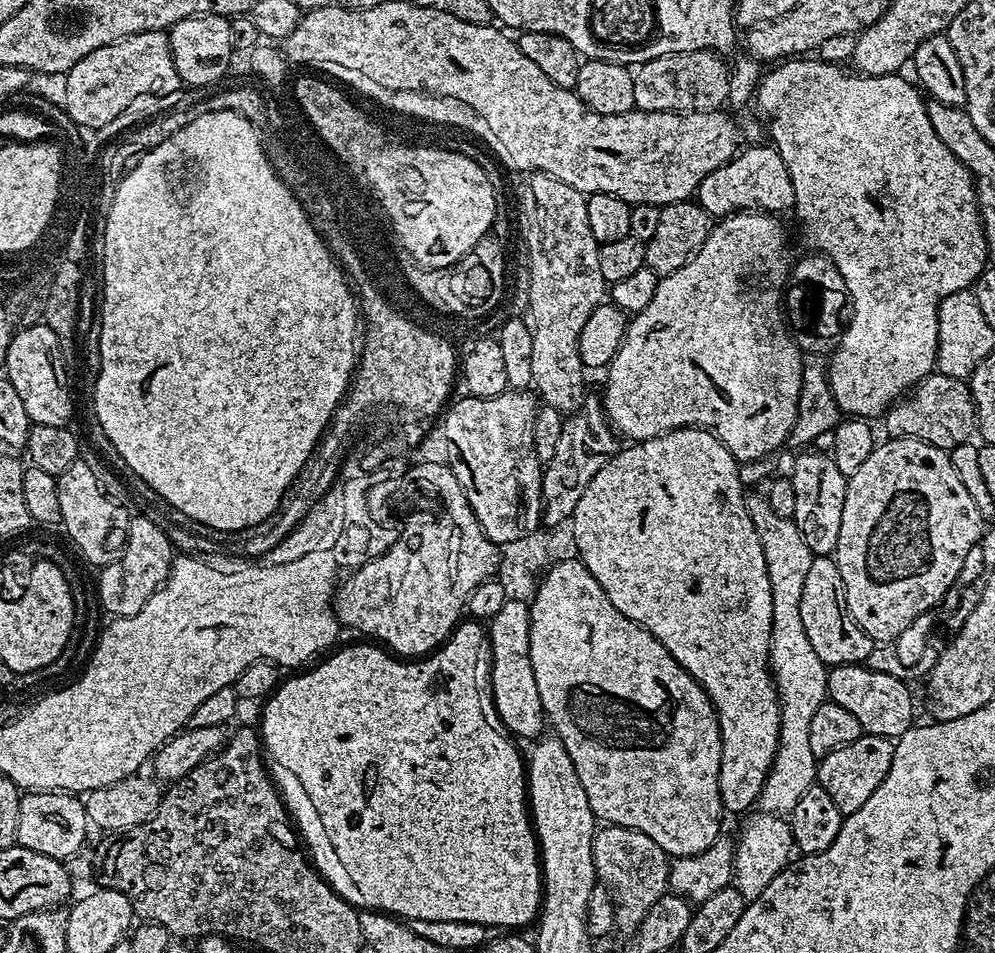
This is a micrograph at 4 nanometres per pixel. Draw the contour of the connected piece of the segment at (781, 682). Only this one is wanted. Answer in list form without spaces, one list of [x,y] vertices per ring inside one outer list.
[[[749,491],[744,497],[744,505],[750,514],[750,522],[754,522],[754,530],[758,530],[758,538],[762,542],[762,554],[766,554],[766,574],[770,574],[770,598],[772,599],[772,629],[770,630],[770,650],[768,651],[768,667],[772,674],[772,682],[776,686],[776,694],[780,697],[780,737],[778,738],[778,746],[776,753],[772,759],[770,770],[766,774],[766,780],[760,791],[758,808],[761,812],[768,812],[772,816],[787,817],[794,810],[794,806],[798,806],[798,798],[802,798],[802,794],[806,794],[806,790],[810,790],[812,784],[817,783],[816,769],[818,767],[818,757],[814,754],[814,750],[810,750],[810,718],[814,718],[818,706],[822,706],[828,700],[828,674],[829,669],[822,662],[822,658],[818,658],[818,654],[814,654],[814,646],[810,646],[810,638],[806,638],[806,629],[802,627],[802,585],[806,583],[806,573],[810,570],[810,562],[813,554],[810,546],[806,546],[806,538],[802,538],[802,534],[798,530],[795,520],[782,518],[775,513],[770,507],[768,498],[759,496],[754,491]]]

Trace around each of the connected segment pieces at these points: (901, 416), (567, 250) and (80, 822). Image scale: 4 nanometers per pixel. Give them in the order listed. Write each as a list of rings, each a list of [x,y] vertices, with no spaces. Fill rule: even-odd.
[[[933,372],[921,380],[911,394],[900,397],[886,410],[883,420],[888,432],[886,434],[891,439],[925,441],[935,448],[949,452],[969,441],[975,433],[976,412],[971,387],[965,379],[960,380],[950,375]]]
[[[529,172],[520,184],[520,232],[524,235],[524,248],[528,251],[528,312],[532,315],[532,349],[530,370],[532,382],[539,399],[554,406],[561,414],[571,414],[584,401],[584,374],[586,367],[579,356],[579,335],[593,310],[602,304],[606,285],[602,270],[598,270],[598,245],[590,234],[586,219],[585,193],[558,182],[545,172]]]
[[[29,792],[20,797],[18,806],[18,830],[16,844],[29,848],[38,854],[64,862],[81,851],[84,839],[90,833],[88,815],[84,801],[79,795],[70,792]]]

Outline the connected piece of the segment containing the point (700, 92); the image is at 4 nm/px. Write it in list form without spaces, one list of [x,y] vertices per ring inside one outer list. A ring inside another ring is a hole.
[[[711,49],[702,51],[673,52],[660,55],[656,59],[650,59],[639,65],[632,75],[634,82],[635,109],[642,112],[709,112],[719,109],[732,89],[729,86],[730,70],[717,53]]]

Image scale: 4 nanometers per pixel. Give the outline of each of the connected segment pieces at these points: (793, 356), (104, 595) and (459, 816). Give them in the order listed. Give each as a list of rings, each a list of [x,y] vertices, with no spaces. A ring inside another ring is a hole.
[[[760,211],[735,212],[723,217],[713,227],[702,247],[683,266],[659,277],[659,284],[650,304],[631,317],[630,323],[624,329],[620,348],[606,368],[608,381],[604,384],[604,392],[602,391],[604,415],[619,435],[621,432],[622,435],[629,436],[629,441],[639,442],[675,428],[706,428],[724,443],[726,450],[730,450],[730,454],[738,462],[771,457],[775,448],[789,443],[798,412],[798,394],[802,390],[804,356],[802,349],[792,338],[782,307],[782,293],[790,275],[790,259],[788,260],[788,236],[784,233],[784,224],[780,219],[779,215]]]
[[[147,514],[140,516],[133,515],[128,522],[128,537],[126,538],[126,546],[122,550],[122,558],[118,558],[112,564],[99,569],[100,575],[100,592],[98,588],[98,604],[101,609],[104,608],[109,613],[109,617],[133,616],[138,614],[138,610],[142,610],[142,606],[146,606],[146,602],[155,594],[157,590],[166,582],[166,578],[172,569],[172,561],[174,559],[174,547],[168,540],[168,535],[163,527],[151,521]]]
[[[471,618],[465,619],[456,625],[452,635],[439,648],[423,658],[404,659],[375,643],[364,643],[368,644],[352,644],[341,652],[333,651],[324,658],[329,660],[319,661],[321,664],[317,668],[309,667],[293,675],[296,676],[293,680],[285,684],[283,681],[263,705],[264,721],[258,727],[258,732],[266,753],[266,767],[306,845],[311,863],[320,875],[328,872],[328,844],[332,844],[332,852],[336,852],[340,868],[348,872],[348,880],[352,880],[352,888],[356,888],[356,896],[360,896],[360,903],[356,907],[360,910],[386,912],[408,922],[478,922],[496,930],[520,930],[523,924],[531,920],[533,923],[542,907],[542,865],[530,808],[526,803],[526,764],[522,756],[516,753],[515,746],[511,744],[513,741],[506,735],[499,719],[493,718],[489,709],[484,710],[486,698],[485,695],[483,698],[476,685],[480,647],[486,644],[485,625]]]

